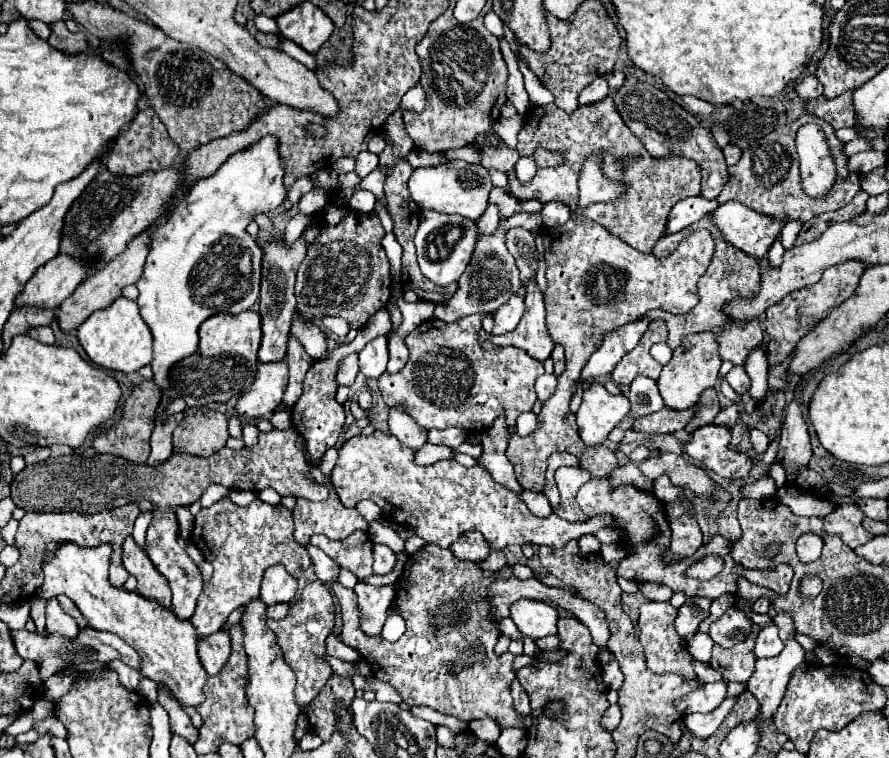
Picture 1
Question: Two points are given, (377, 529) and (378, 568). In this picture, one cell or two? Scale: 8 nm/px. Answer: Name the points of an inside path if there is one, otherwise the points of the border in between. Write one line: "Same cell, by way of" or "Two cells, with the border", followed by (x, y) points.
Two cells, with the border (374, 543), (386, 544), (387, 546), (389, 546), (389, 548), (392, 548), (394, 550), (394, 553), (396, 555)

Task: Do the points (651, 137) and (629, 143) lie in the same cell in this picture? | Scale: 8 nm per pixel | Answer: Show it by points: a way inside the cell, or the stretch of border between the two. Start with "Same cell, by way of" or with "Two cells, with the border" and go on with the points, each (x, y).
Two cells, with the border (616, 106), (629, 130), (645, 145), (650, 157), (665, 159), (672, 157), (672, 155), (677, 155), (685, 158)

